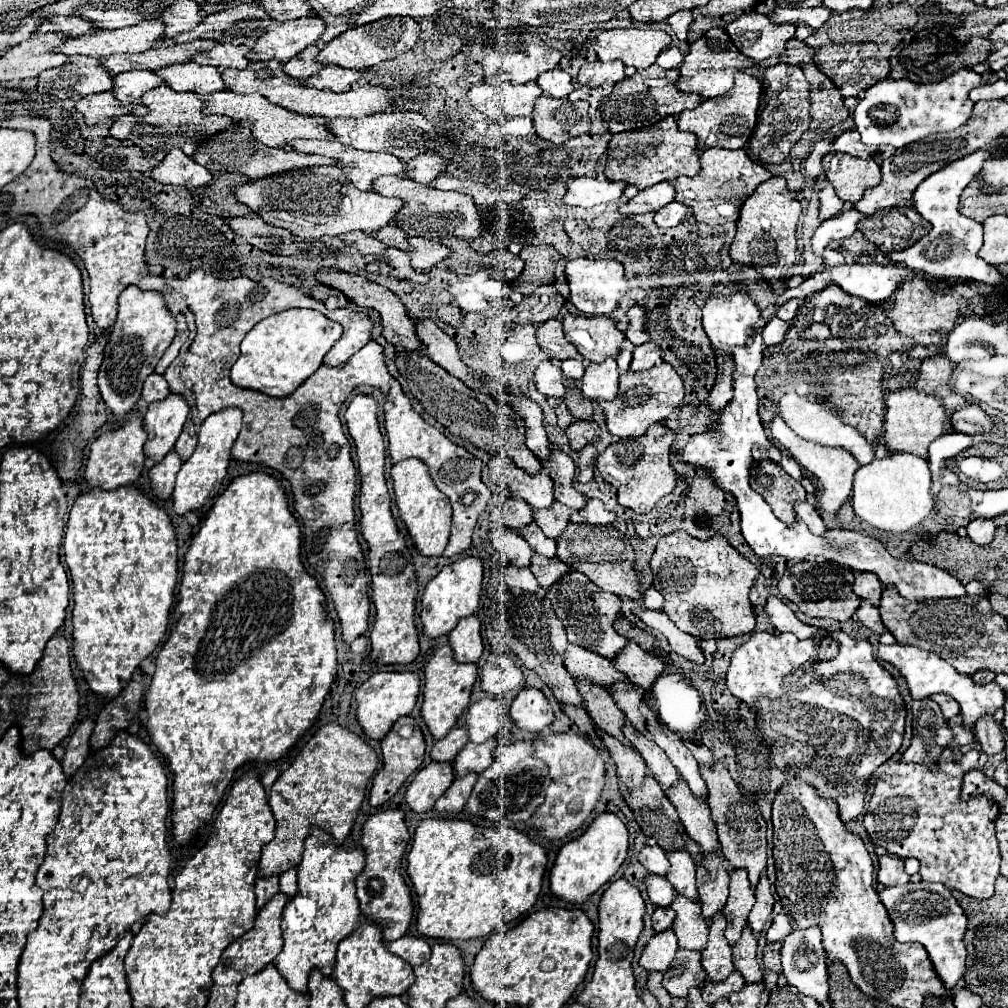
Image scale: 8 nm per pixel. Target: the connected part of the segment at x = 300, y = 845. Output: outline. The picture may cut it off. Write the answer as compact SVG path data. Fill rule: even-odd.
M336 722L322 726L300 750L292 766L284 770L270 788L268 804L276 818L276 832L274 840L262 848L258 878L282 876L286 870L296 868L304 852L304 840L312 832L312 826L326 830L334 836L336 846L340 846L356 820L368 780L374 776L376 768L378 756L360 736Z

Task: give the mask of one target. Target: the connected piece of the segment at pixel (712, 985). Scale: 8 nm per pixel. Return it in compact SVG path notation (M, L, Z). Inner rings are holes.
M736 970L730 974L728 980L722 980L722 982L706 982L704 988L702 988L702 998L708 1002L708 1004L714 1004L722 998L728 998L732 992L740 990L740 986L744 986L744 978L742 974L738 974Z

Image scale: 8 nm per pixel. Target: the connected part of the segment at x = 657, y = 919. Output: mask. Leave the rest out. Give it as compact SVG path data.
M656 908L652 914L652 928L654 932L668 930L676 918L676 912L672 908Z

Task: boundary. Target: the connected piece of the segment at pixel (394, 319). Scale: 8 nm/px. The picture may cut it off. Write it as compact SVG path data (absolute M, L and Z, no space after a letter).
M318 270L316 274L316 280L322 282L324 286L330 286L330 288L336 288L340 290L348 300L352 300L356 306L362 306L362 308L372 308L380 314L380 324L382 324L382 336L392 342L396 348L422 348L422 342L416 338L416 332L414 332L414 324L404 308L404 304L398 300L396 294L392 294L388 288L380 286L380 284L374 284L374 282L368 282L366 278L362 276L354 276L354 274L348 274L348 272L338 272L338 270Z

